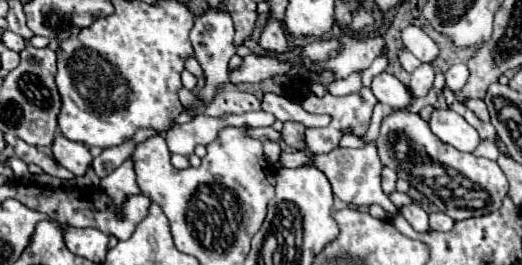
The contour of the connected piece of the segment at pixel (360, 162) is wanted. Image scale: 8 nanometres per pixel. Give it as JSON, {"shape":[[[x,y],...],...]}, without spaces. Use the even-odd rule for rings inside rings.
{"shape":[[[366,145],[362,149],[334,149],[330,153],[322,153],[322,155],[306,155],[304,151],[296,151],[296,153],[284,153],[282,151],[282,165],[290,167],[290,169],[298,169],[298,167],[318,167],[326,179],[332,185],[332,193],[348,203],[348,205],[380,205],[384,207],[388,213],[392,213],[396,217],[396,207],[392,205],[392,201],[384,195],[382,187],[380,187],[380,171],[382,171],[382,163],[378,159],[376,147],[374,145]]]}

